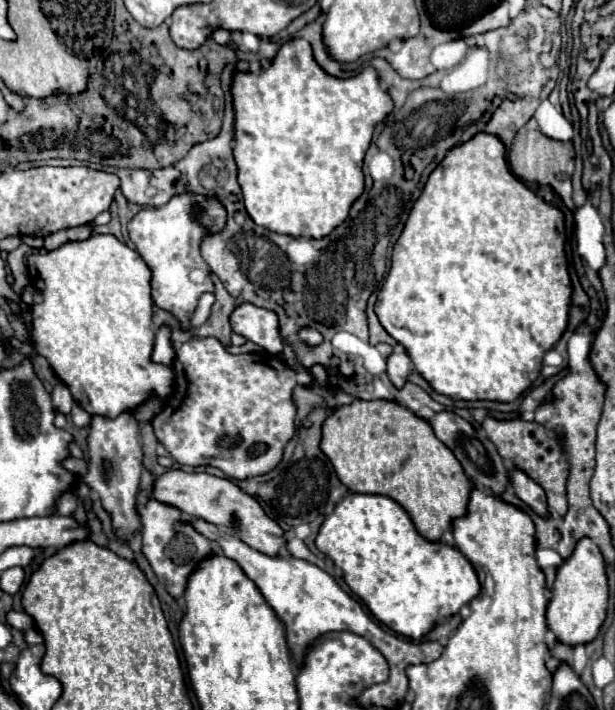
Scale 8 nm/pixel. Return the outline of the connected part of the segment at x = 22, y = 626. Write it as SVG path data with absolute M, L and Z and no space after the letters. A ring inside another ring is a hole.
M9 610L5 614L5 618L7 618L7 624L13 626L13 628L17 628L17 630L29 630L29 628L33 628L33 618L29 614L25 614L25 612Z

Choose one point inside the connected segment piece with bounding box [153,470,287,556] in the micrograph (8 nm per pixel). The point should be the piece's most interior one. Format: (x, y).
(218, 501)

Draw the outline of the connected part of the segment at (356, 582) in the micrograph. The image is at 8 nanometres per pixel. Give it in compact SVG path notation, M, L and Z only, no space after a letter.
M381 494L345 496L323 522L315 544L319 552L327 554L335 566L343 570L343 578L353 594L357 594L367 604L379 622L413 640L421 640L437 624L439 616L457 614L463 604L471 602L481 592L479 576L459 548L423 538L413 526L409 514L395 500Z

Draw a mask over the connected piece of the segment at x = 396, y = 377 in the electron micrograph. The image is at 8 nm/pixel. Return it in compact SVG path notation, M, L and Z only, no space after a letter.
M391 354L389 356L389 360L387 360L387 374L389 374L389 378L391 378L391 382L397 386L397 388L401 388L403 384L405 384L405 380L407 380L407 376L409 376L409 372L413 370L413 362L411 362L411 358L409 358L409 354Z

